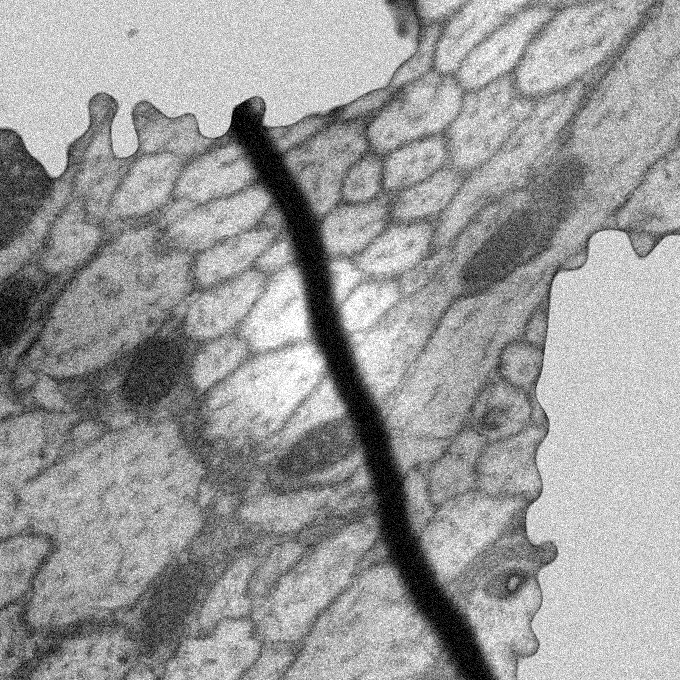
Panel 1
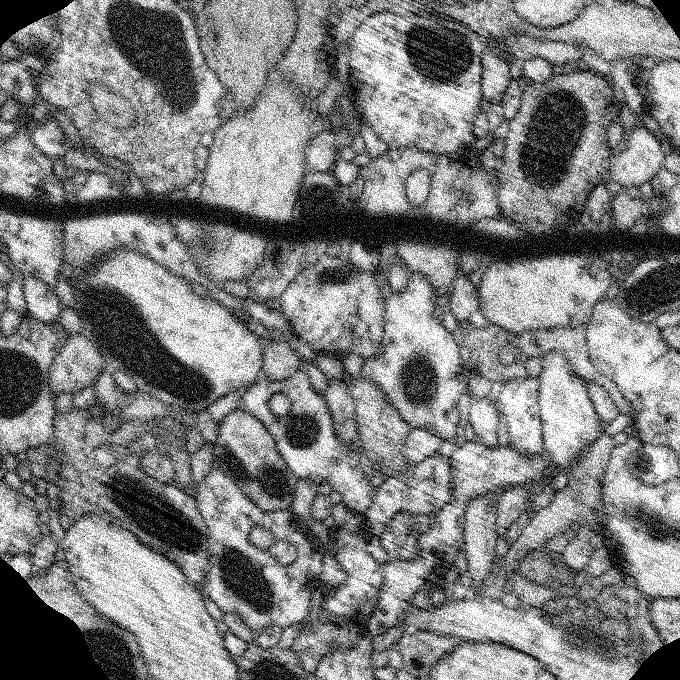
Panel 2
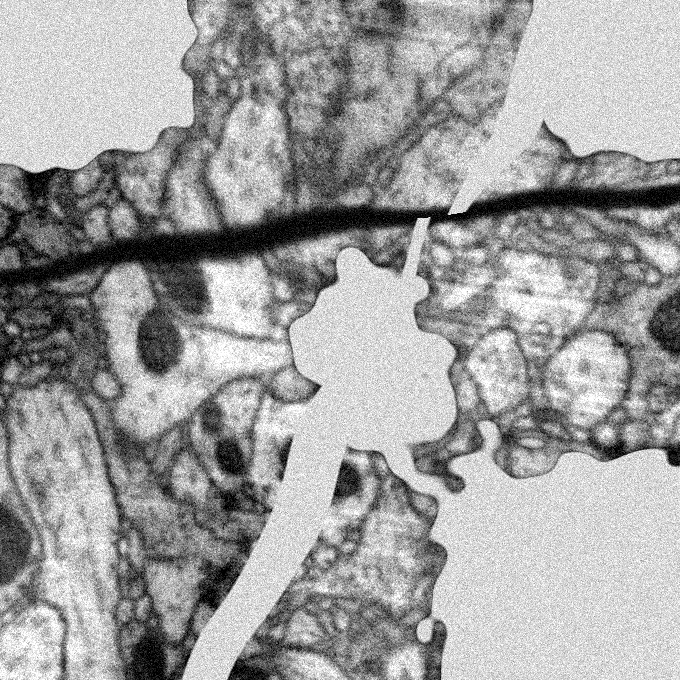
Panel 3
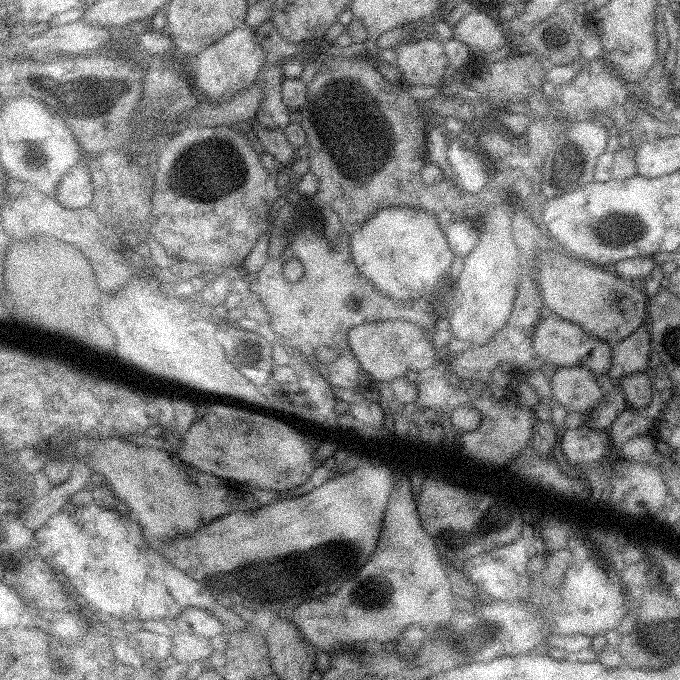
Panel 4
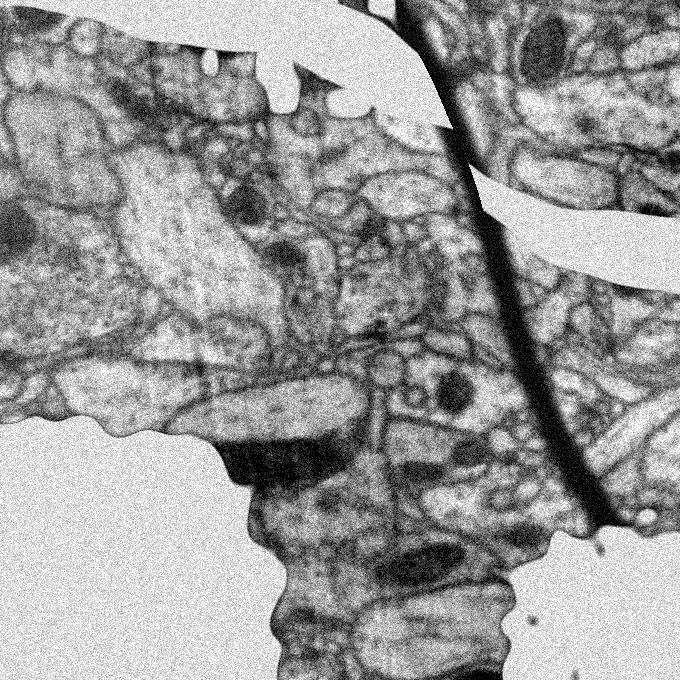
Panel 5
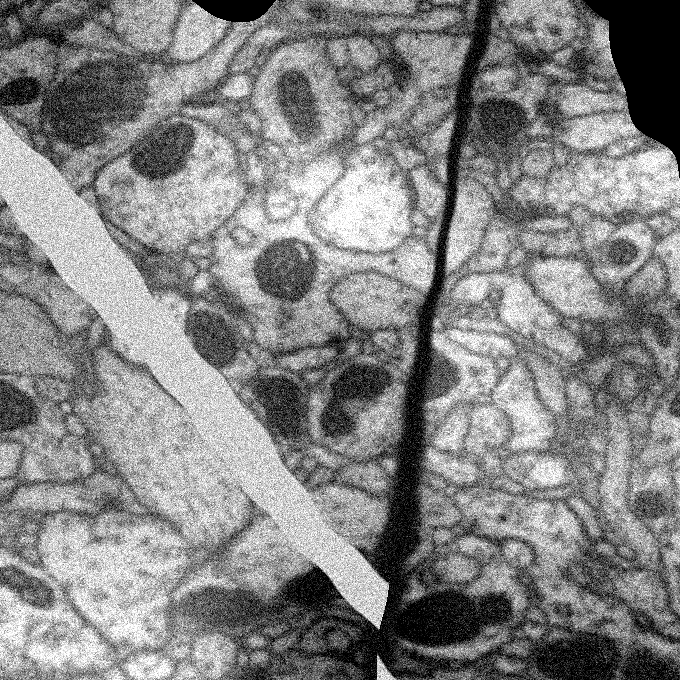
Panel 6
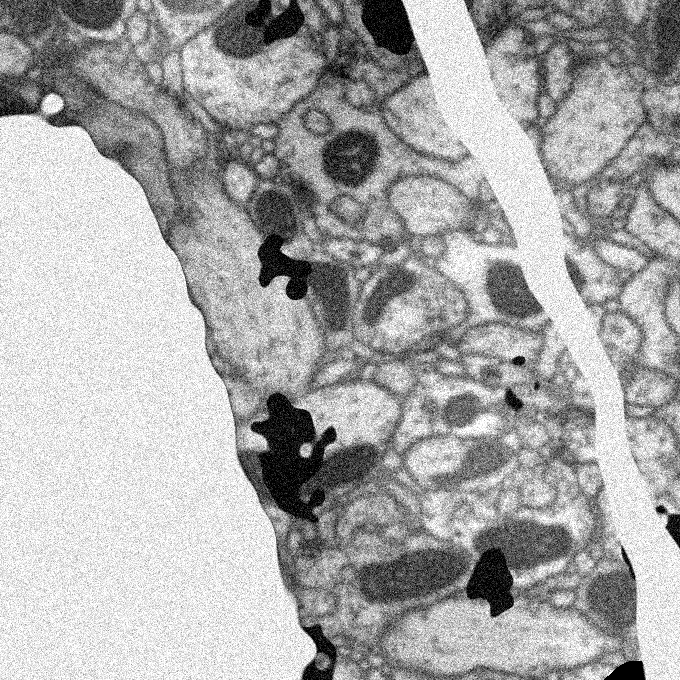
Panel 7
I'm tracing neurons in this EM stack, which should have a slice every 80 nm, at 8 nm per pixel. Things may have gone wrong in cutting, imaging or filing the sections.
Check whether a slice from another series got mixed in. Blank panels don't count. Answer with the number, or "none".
1

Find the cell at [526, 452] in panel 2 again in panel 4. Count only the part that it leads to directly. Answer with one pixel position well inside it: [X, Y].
[564, 344]

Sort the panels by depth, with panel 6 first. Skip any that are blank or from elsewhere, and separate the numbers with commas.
6, 7, 2, 5, 4, 3

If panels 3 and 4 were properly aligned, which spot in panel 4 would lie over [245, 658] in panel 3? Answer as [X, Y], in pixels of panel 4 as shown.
[654, 571]

